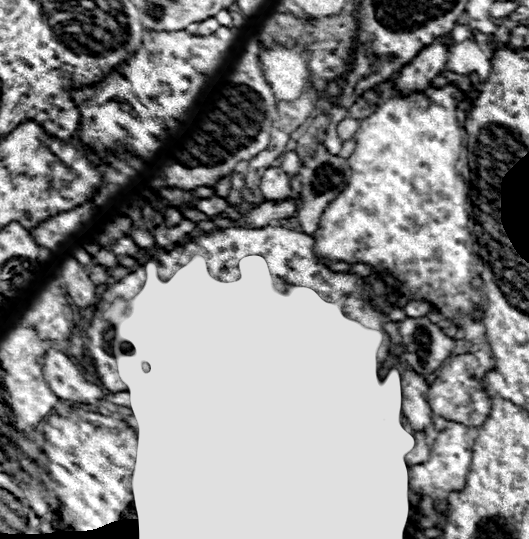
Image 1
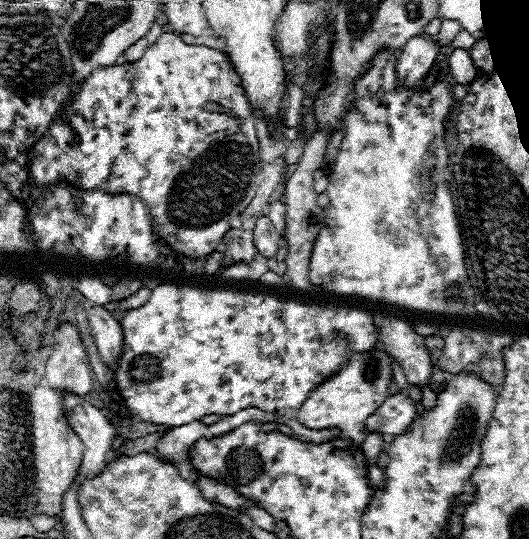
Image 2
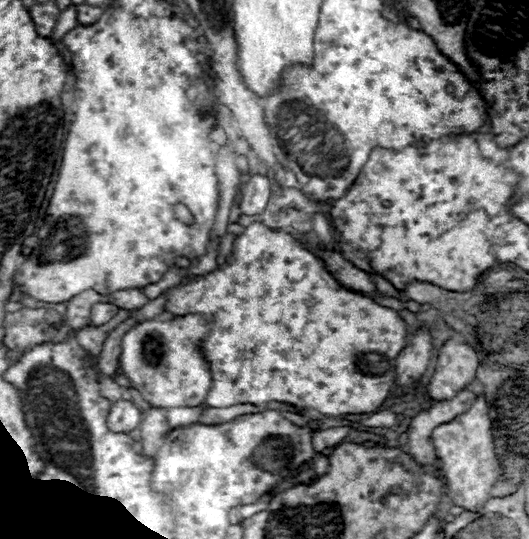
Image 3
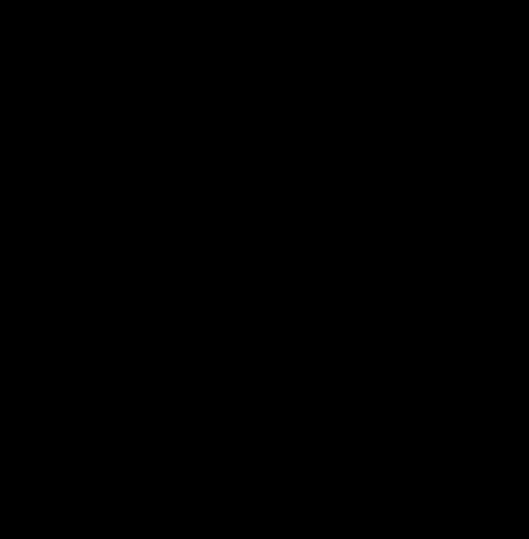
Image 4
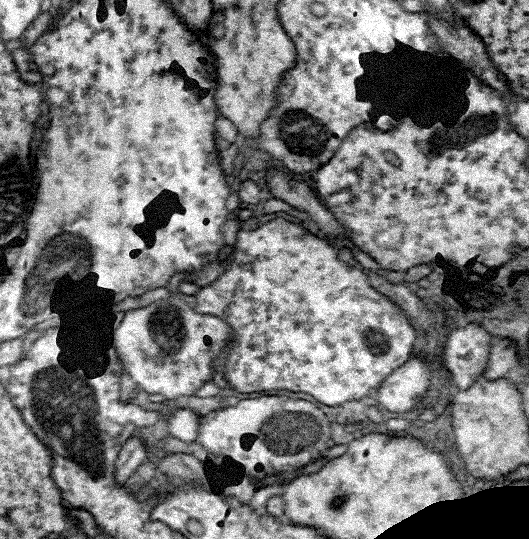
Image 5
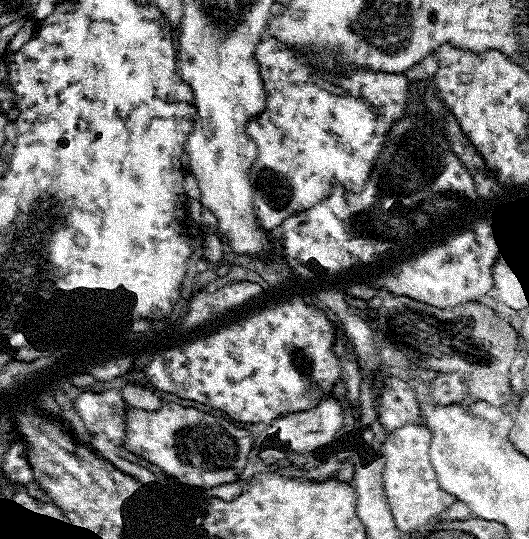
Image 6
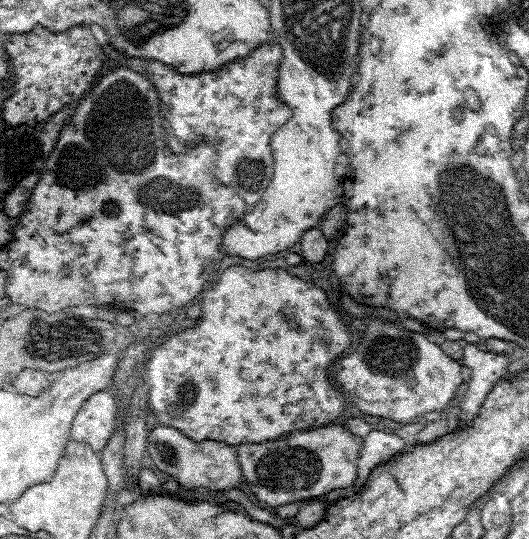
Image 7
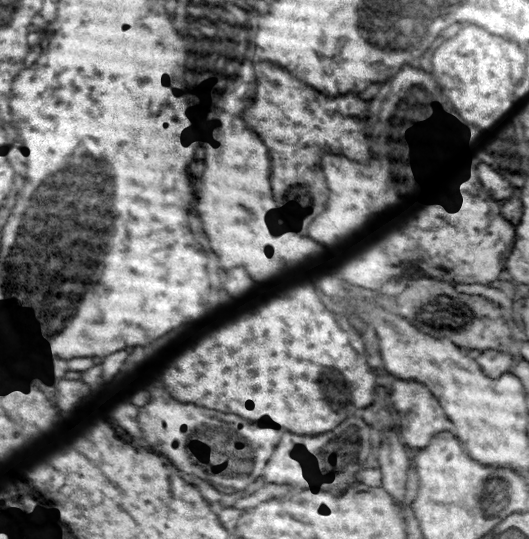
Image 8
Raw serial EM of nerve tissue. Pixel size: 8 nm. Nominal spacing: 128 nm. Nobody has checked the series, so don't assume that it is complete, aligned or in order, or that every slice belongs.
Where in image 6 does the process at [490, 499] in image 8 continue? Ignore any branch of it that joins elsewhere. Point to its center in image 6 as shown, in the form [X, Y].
[410, 481]

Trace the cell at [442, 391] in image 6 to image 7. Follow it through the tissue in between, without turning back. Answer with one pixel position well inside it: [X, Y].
[30, 382]

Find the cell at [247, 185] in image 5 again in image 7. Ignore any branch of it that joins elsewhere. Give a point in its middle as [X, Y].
[313, 245]

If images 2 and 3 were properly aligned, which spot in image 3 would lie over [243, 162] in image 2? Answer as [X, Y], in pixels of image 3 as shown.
[282, 112]

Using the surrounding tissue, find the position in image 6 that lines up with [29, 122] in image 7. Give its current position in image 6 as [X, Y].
[508, 168]

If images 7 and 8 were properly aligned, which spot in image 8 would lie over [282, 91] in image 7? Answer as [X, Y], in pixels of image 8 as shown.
[258, 106]

